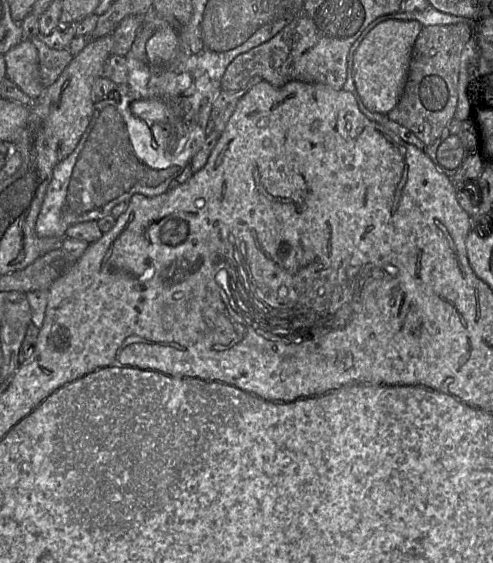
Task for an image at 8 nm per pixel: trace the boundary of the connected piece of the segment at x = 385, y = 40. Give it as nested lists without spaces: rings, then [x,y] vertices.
[[[386,20],[361,40],[353,57],[353,77],[358,95],[370,111],[387,114],[397,105],[408,77],[413,46],[422,27],[414,20]]]

